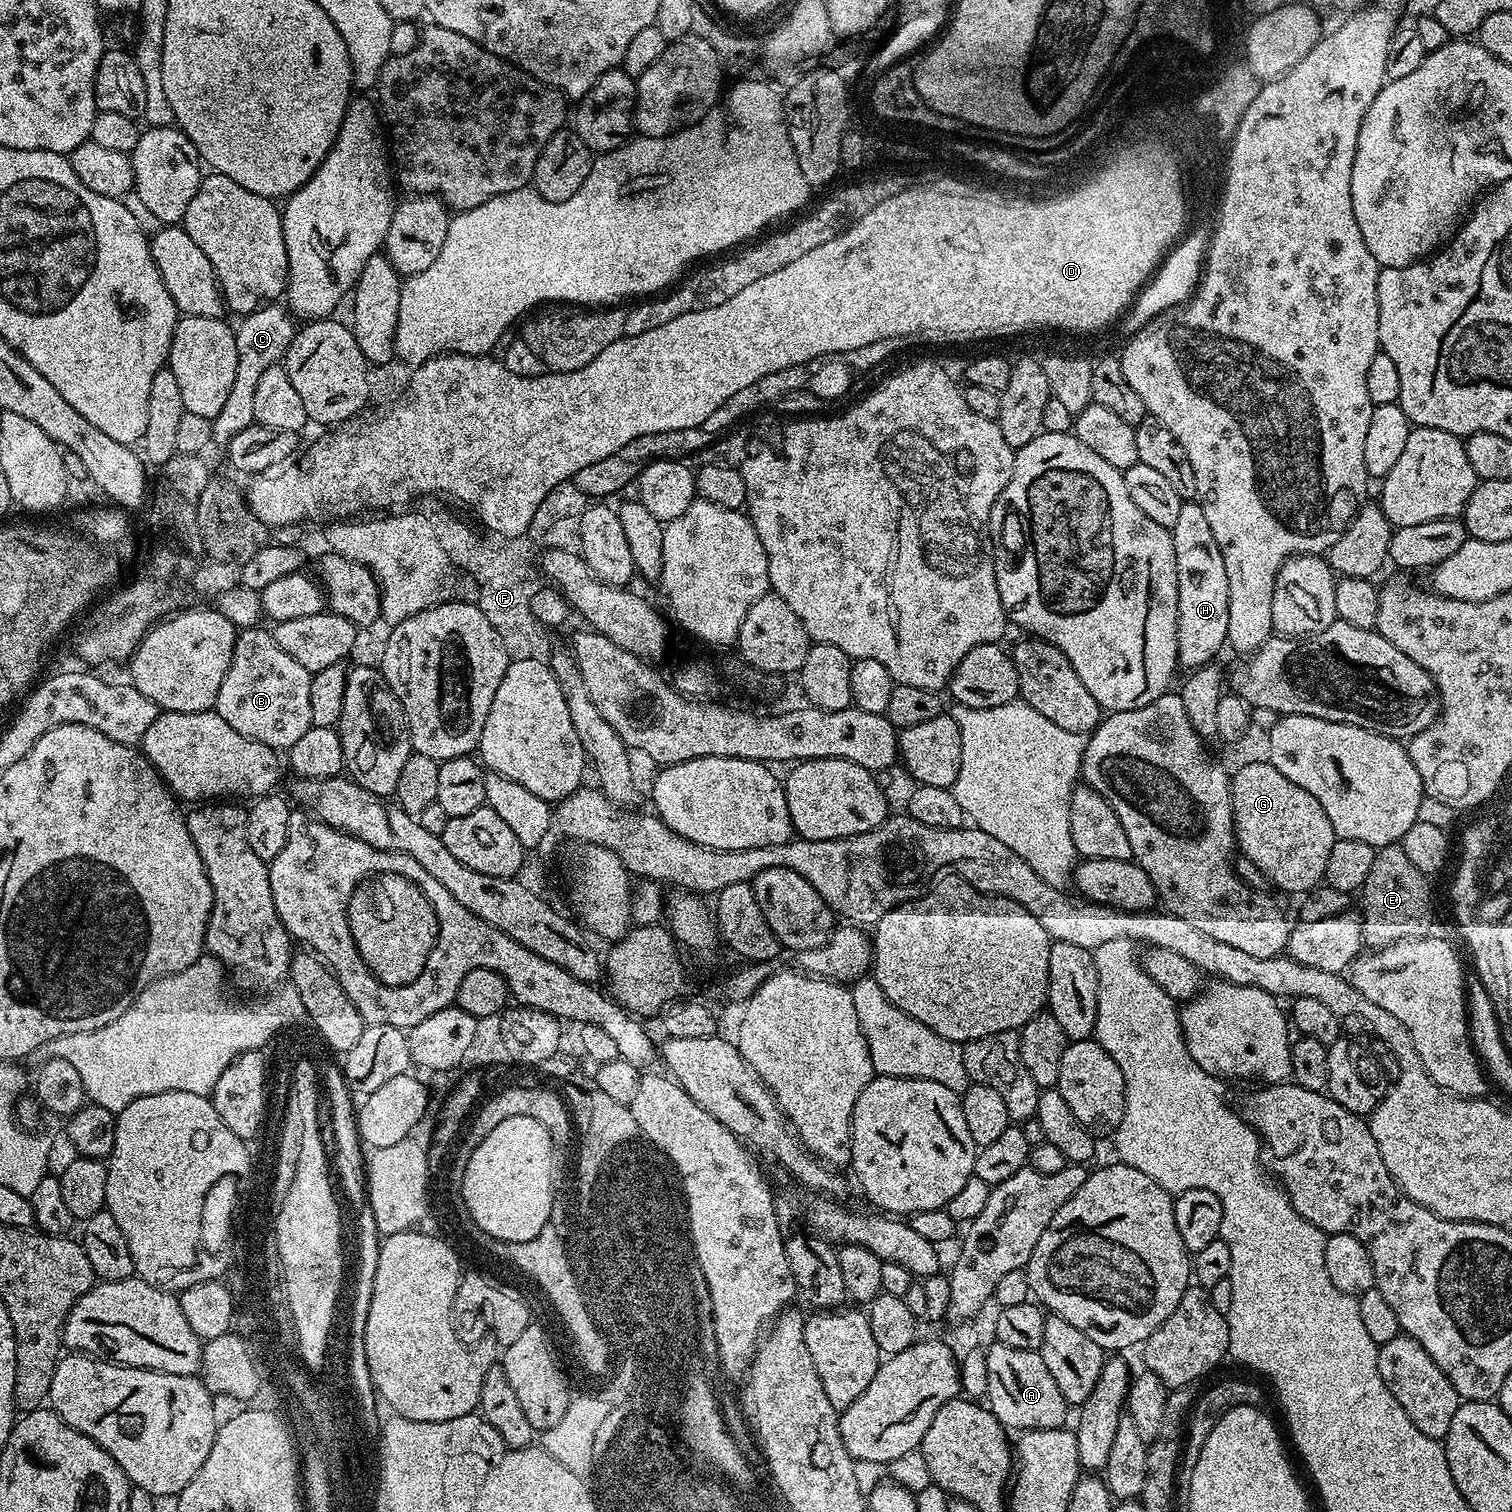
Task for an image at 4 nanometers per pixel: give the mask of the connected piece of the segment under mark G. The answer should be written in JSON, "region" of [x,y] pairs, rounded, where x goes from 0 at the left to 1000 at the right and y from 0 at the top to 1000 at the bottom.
{"region":[[[834,503],[821,506],[815,513],[815,538],[819,565],[829,570],[841,587],[864,591],[876,582],[880,562],[885,555],[884,550],[869,525]]]}

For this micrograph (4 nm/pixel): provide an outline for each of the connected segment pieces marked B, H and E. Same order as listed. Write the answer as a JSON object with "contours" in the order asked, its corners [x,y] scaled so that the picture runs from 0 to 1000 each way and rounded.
{"contours":[[[[175,414],[157,417],[152,443],[147,448],[142,471],[157,485],[175,491],[182,496],[190,496],[206,481],[205,475],[205,451],[207,445],[202,443],[189,430],[184,427]]],[[[792,332],[781,333],[779,337],[779,345],[774,350],[778,367],[779,377],[779,439],[781,442],[794,442],[805,436],[807,428],[812,426],[812,415],[813,414],[813,388],[811,385],[811,372],[808,372],[808,364],[803,358],[800,351],[800,345]]],[[[925,558],[917,558],[911,563],[906,578],[903,578],[903,583],[901,588],[902,593],[902,624],[905,628],[912,628],[924,624],[925,622],[936,622],[938,619],[944,619],[947,614],[947,587],[944,585],[945,580],[933,567],[930,567],[928,560]]]]}

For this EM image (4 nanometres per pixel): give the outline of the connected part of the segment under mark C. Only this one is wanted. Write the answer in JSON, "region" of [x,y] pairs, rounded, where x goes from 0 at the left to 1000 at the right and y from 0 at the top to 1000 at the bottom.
{"region":[[[178,200],[174,204],[163,207],[159,212],[161,212],[159,215],[157,214],[155,217],[157,229],[157,245],[155,247],[155,255],[149,263],[147,272],[140,278],[140,290],[144,294],[146,293],[146,295],[150,294],[151,291],[157,287],[157,284],[169,280],[168,257],[170,257],[175,245],[179,245],[179,242],[187,239],[189,231],[197,219],[196,215],[193,215],[193,206],[185,200]]]}

